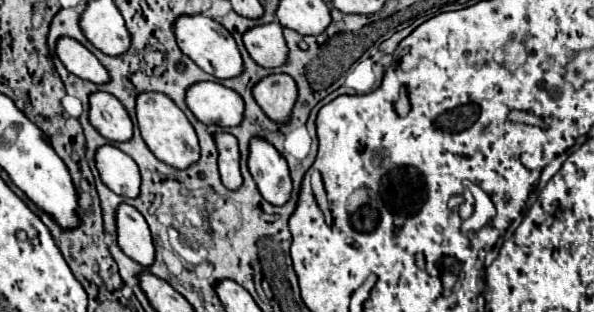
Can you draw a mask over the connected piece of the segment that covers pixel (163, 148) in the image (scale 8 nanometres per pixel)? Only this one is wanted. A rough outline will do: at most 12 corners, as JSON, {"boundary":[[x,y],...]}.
{"boundary":[[139,93],[141,137],[159,161],[187,169],[197,135],[167,95]]}

